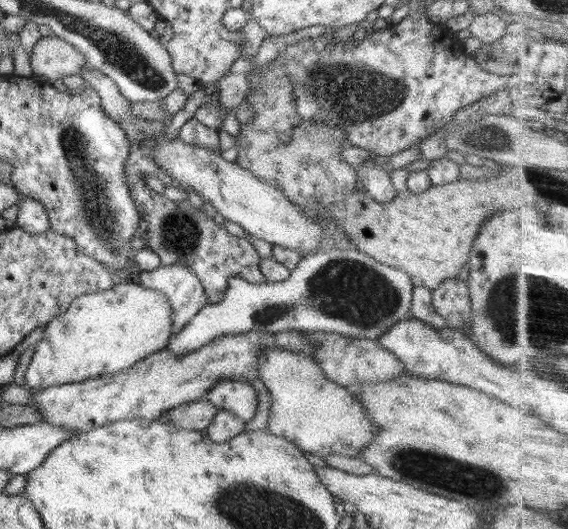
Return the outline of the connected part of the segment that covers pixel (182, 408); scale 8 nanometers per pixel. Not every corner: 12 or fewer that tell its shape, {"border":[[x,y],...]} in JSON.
{"border":[[206,399],[167,410],[161,420],[201,431],[219,410]]}

